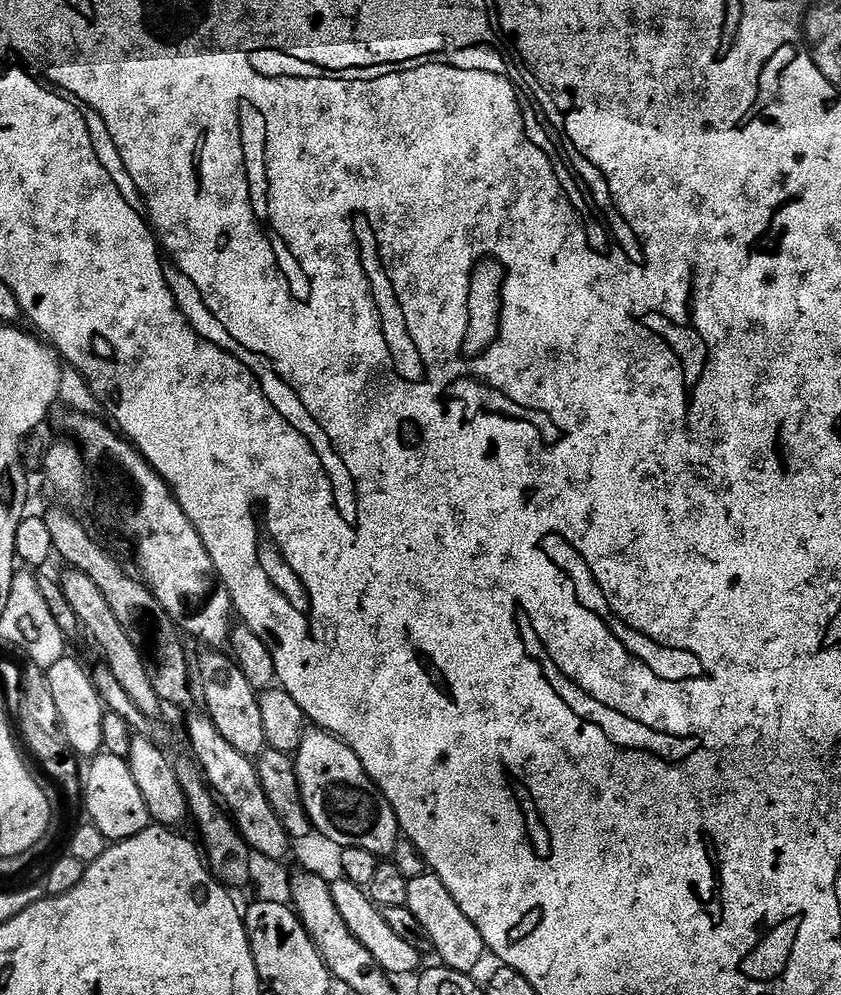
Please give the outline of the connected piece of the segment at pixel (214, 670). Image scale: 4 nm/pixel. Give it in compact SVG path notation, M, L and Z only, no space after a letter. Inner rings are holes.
M208 650L205 653L205 656L200 660L200 668L198 664L198 680L199 683L200 680L204 683L205 705L203 704L203 707L211 716L214 726L218 726L218 734L222 734L222 738L226 738L226 742L230 742L230 746L234 746L234 750L255 758L266 747L266 730L262 730L260 697L250 686L250 682L246 682L246 674L242 674L242 670L231 655L220 650Z

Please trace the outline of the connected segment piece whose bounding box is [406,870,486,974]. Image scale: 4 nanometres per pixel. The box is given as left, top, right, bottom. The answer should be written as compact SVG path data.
M427 870L420 877L409 879L408 886L406 904L410 914L414 914L414 918L418 918L422 925L422 930L426 930L432 943L432 952L440 955L439 963L450 970L475 973L475 968L483 962L484 956L486 957L484 939L478 926L474 926L474 922L470 922L466 914L462 914L462 906L454 902L454 894L446 890L442 878Z

